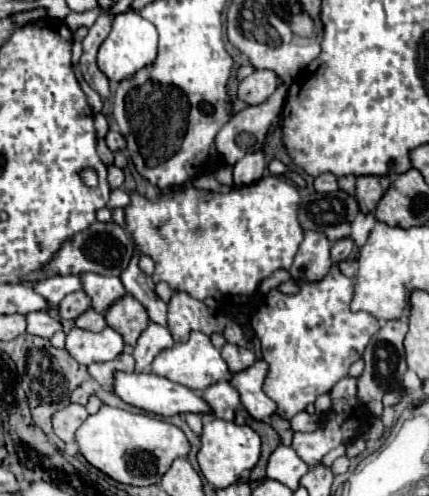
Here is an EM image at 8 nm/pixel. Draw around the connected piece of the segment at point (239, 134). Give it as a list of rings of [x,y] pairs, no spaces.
[[[278,84],[272,98],[258,106],[248,106],[230,116],[230,120],[216,134],[216,150],[224,162],[238,162],[244,154],[258,150],[266,138],[270,122],[282,112],[286,86]]]

